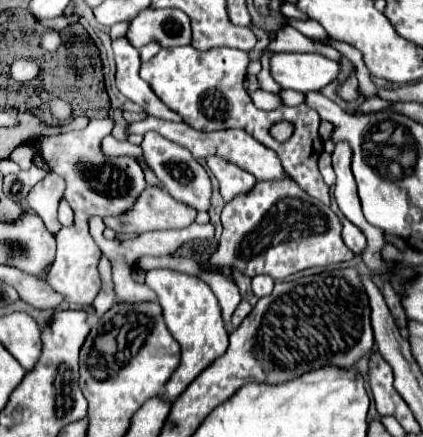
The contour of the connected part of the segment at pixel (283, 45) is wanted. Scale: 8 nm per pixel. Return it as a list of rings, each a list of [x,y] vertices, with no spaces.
[[[286,26],[284,30],[280,30],[276,34],[274,40],[270,40],[270,44],[266,46],[266,50],[260,54],[260,58],[268,52],[314,52],[314,54],[324,54],[332,60],[340,58],[340,52],[336,52],[330,46],[322,46],[312,42],[310,38],[306,38],[304,34],[300,34],[298,30],[294,30],[292,26]]]

